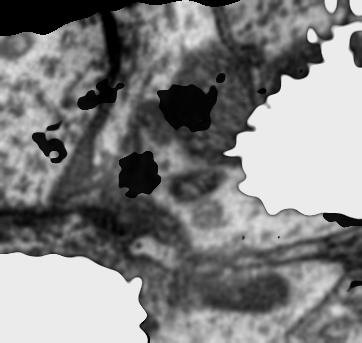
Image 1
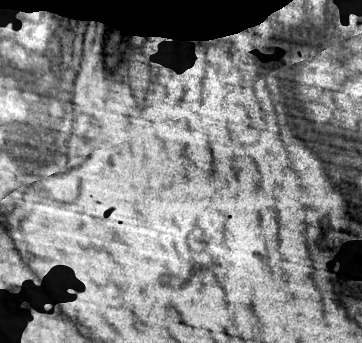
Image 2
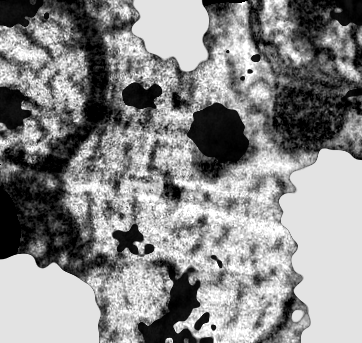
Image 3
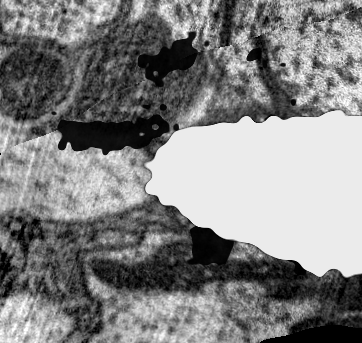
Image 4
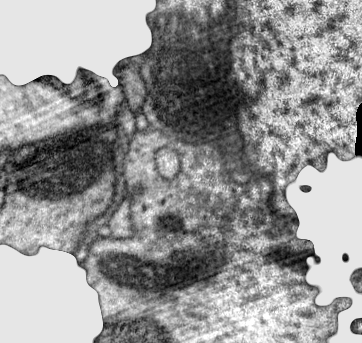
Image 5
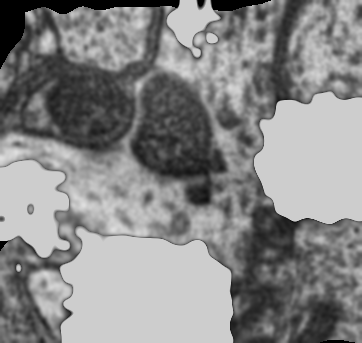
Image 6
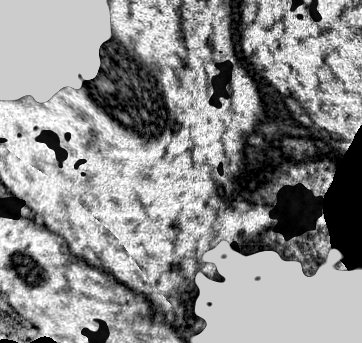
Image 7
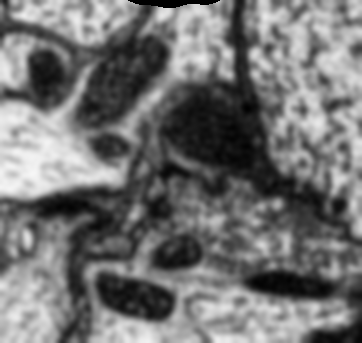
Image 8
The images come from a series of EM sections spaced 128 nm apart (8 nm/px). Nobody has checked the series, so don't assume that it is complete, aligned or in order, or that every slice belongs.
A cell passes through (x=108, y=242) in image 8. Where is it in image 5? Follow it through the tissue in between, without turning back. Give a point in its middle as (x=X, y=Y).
(x=120, y=223)

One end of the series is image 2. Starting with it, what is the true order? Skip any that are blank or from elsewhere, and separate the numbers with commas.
2, 3, 7, 6, 1, 4, 8, 5

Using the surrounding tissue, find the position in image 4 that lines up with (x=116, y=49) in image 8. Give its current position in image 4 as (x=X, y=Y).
(x=103, y=41)

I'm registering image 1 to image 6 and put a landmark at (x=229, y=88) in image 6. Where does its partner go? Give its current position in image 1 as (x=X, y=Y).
(x=153, y=78)

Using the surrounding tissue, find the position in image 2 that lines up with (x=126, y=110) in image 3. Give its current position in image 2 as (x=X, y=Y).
(x=241, y=118)

